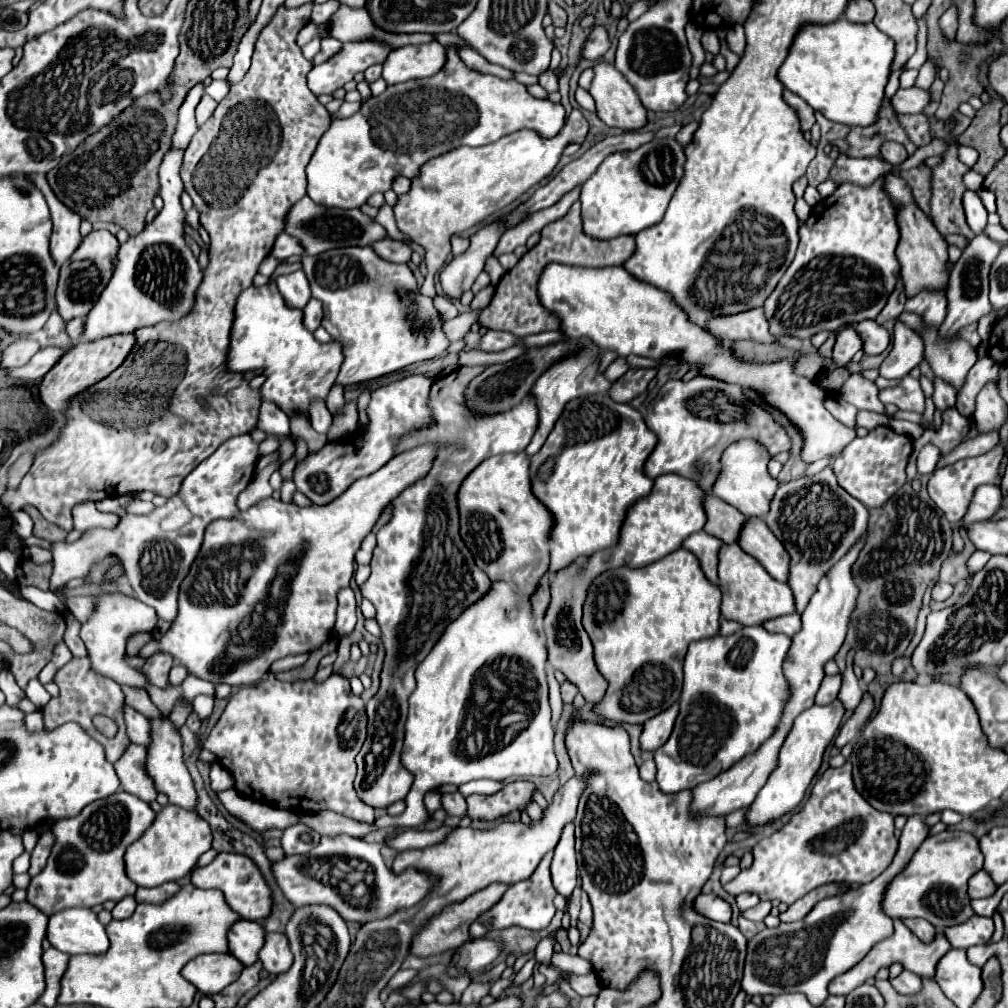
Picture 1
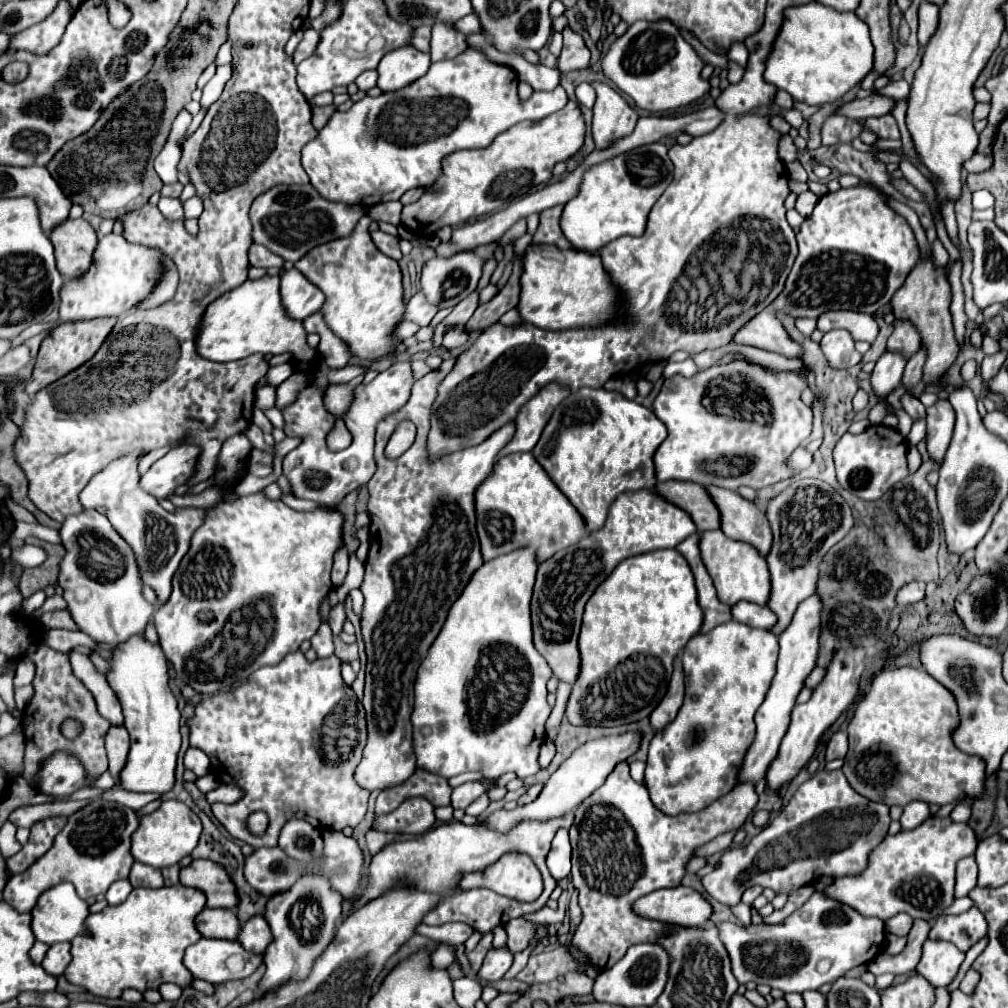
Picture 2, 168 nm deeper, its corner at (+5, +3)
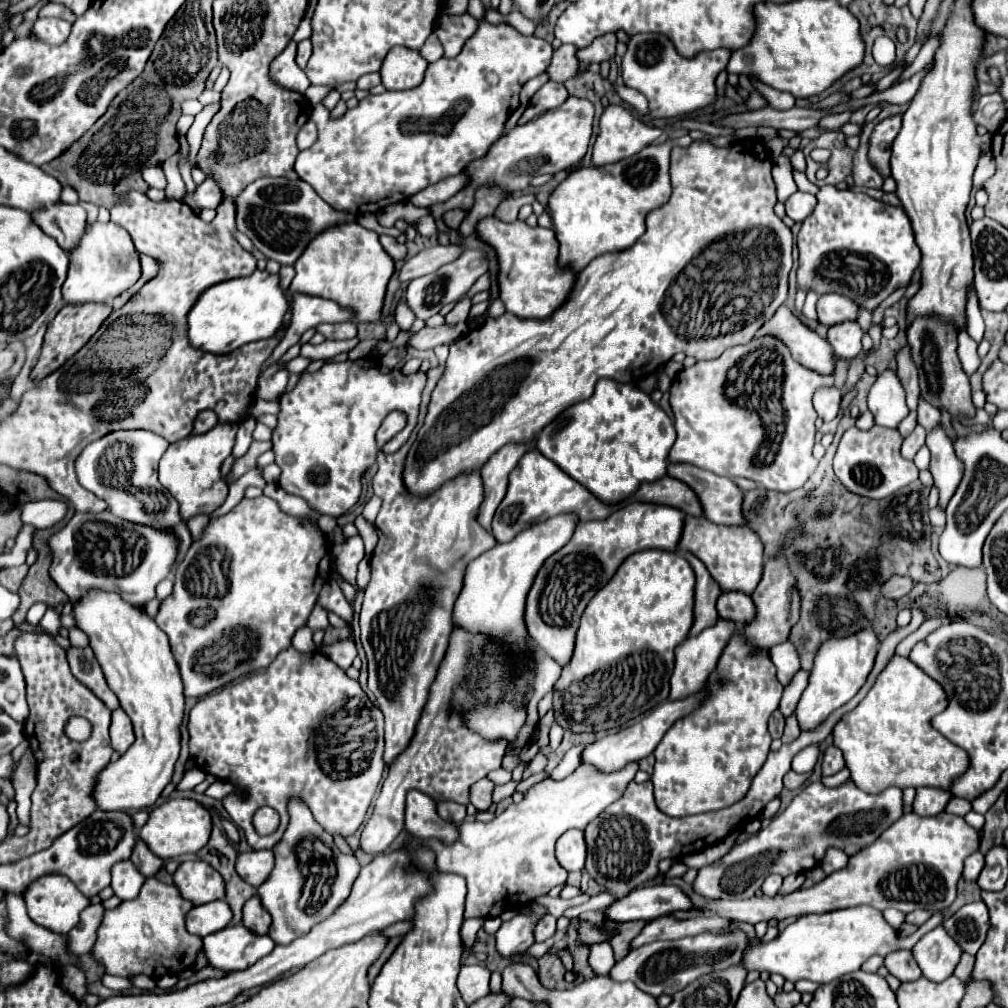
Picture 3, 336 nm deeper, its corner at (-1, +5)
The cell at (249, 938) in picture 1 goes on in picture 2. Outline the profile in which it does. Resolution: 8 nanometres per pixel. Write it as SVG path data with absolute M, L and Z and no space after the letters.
M204 909L196 921L196 927L204 937L226 941L236 941L240 933L236 911L230 909Z

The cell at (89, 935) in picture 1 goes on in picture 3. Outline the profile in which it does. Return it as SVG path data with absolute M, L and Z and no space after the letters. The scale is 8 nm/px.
M46 873L46 875L38 877L36 881L32 881L30 887L22 893L22 899L24 899L28 915L34 923L38 923L42 927L50 927L50 931L58 931L58 933L68 933L70 929L74 929L78 925L82 909L86 909L90 905L88 897L82 895L68 877L58 875L58 873L56 875Z

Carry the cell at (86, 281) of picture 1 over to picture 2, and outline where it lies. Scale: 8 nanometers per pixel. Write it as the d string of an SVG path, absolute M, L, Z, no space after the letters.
M68 219L52 231L50 239L56 251L58 271L64 279L78 279L90 269L98 245L98 233L88 221Z

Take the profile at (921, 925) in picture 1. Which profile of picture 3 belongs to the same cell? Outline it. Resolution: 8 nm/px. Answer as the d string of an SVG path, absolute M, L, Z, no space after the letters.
M896 951L894 955L886 955L884 965L888 967L888 971L898 977L902 983L910 983L922 977L920 967L914 963L910 951Z

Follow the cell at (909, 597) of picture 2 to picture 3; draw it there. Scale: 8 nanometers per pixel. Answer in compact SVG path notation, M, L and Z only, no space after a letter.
M892 575L888 581L882 583L880 587L880 595L888 597L888 599L902 599L904 595L908 595L912 591L912 579L908 577L900 577L900 575Z

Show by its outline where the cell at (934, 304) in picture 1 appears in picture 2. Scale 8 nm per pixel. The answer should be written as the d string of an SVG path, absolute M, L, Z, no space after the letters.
M896 319L894 333L888 339L888 349L904 353L904 357L908 359L912 353L916 353L918 347L920 347L920 333L914 327L914 323L906 319Z

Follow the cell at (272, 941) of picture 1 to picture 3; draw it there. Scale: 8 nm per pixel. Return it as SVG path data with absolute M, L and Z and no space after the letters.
M254 895L254 897L250 897L250 899L246 901L242 923L244 923L246 927L250 927L250 931L254 931L254 933L258 933L258 935L268 933L268 927L270 927L270 913L262 907L258 895Z

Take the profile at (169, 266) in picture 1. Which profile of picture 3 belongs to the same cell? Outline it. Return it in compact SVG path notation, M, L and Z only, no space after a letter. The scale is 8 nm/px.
M90 223L78 245L68 251L68 275L62 285L64 303L106 303L128 289L140 277L140 263L130 235L124 227L108 223Z

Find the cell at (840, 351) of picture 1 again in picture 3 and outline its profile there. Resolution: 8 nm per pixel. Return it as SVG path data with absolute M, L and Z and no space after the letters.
M846 321L846 323L836 323L828 327L828 343L834 349L836 357L852 359L862 351L862 329L856 321Z

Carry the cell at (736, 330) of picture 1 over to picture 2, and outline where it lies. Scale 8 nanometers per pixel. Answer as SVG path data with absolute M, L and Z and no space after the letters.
M764 309L754 319L750 319L734 335L732 341L742 343L742 345L760 347L766 351L774 351L774 353L780 353L786 357L800 357L802 355L800 345L788 337L788 333L784 331L784 327L780 325L780 321L776 319L776 315L770 309Z

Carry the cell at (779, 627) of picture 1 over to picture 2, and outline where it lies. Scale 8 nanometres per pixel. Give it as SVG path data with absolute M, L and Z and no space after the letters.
M740 601L740 605L734 605L732 615L734 615L736 621L740 621L740 623L744 623L748 627L754 627L754 629L770 631L778 623L776 613L772 613L768 607L752 605L748 601Z

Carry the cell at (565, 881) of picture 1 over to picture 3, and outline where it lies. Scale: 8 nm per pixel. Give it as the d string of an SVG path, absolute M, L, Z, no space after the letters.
M566 831L566 835L562 835L556 843L556 857L566 871L582 871L586 863L584 831Z

